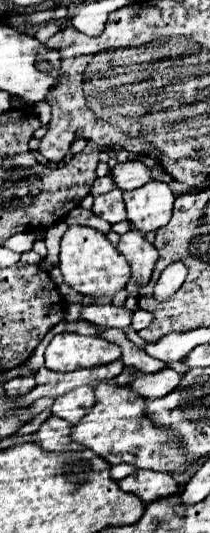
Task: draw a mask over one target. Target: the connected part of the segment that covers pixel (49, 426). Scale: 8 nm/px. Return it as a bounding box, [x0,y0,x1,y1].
[39,417,81,451]

